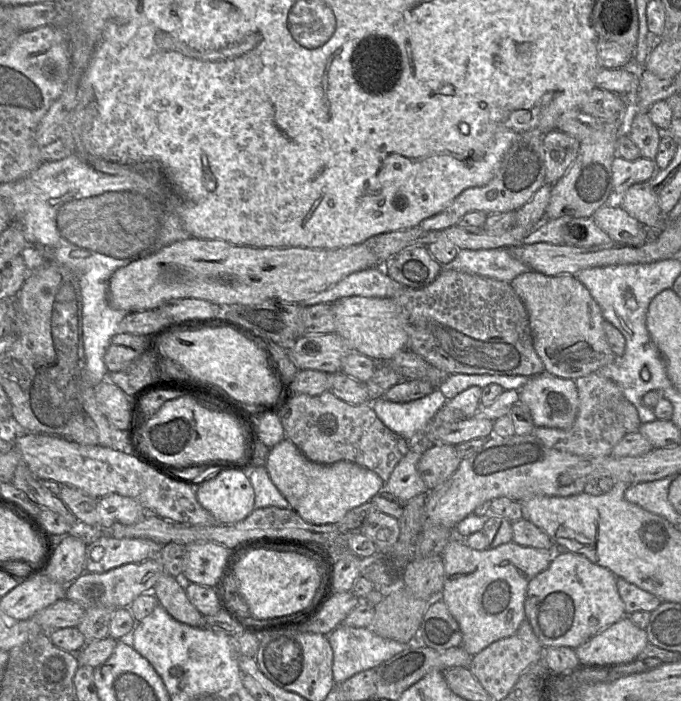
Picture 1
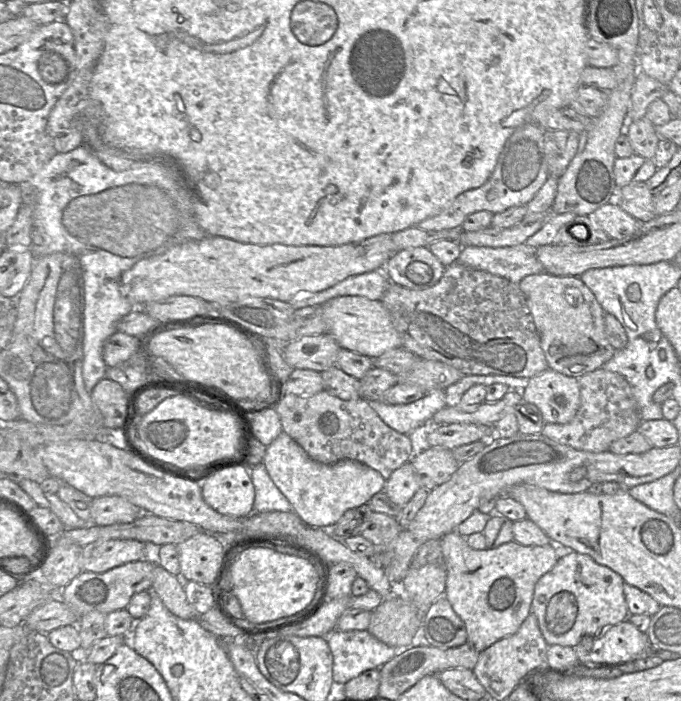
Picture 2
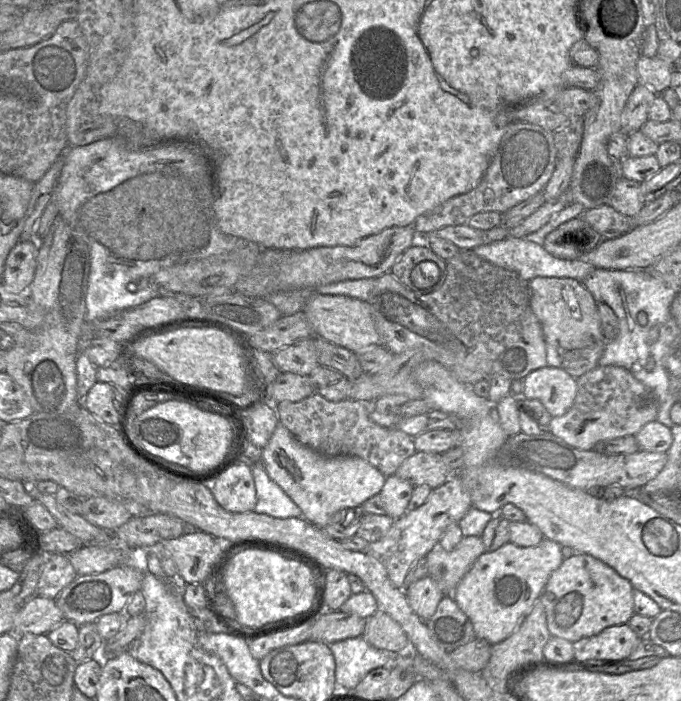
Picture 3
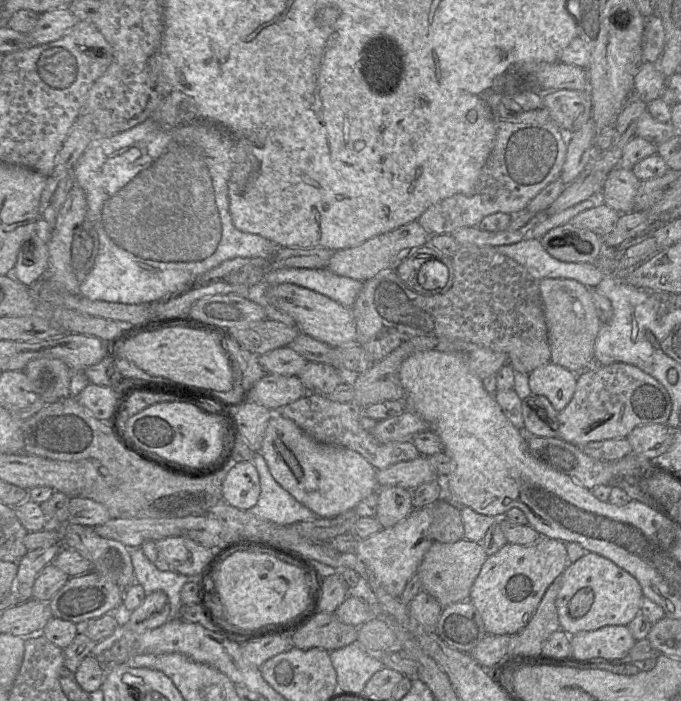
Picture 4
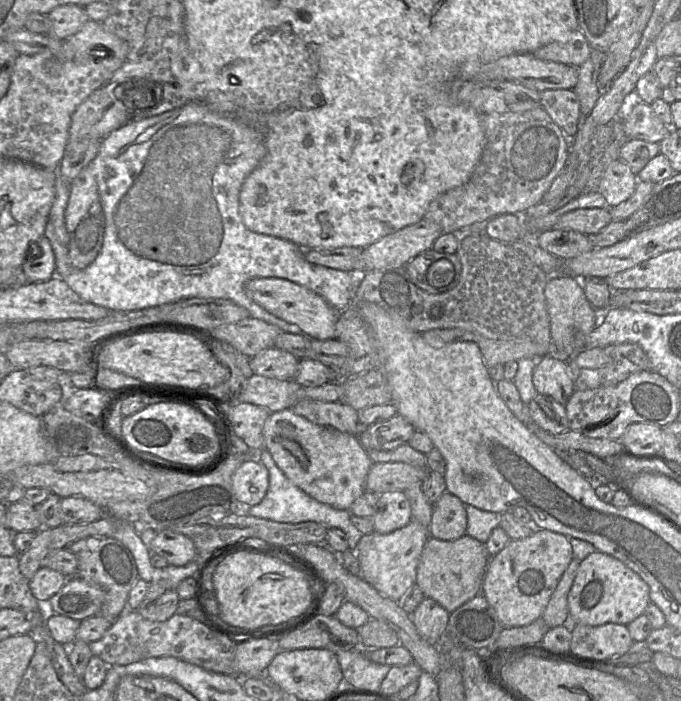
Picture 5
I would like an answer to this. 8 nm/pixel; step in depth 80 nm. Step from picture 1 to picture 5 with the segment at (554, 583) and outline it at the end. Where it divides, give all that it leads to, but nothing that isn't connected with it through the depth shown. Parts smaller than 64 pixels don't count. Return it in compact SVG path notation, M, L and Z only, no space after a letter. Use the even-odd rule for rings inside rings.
M600 551L581 560L567 601L570 622L591 626L605 623L627 625L644 614L651 602L648 584L622 561Z

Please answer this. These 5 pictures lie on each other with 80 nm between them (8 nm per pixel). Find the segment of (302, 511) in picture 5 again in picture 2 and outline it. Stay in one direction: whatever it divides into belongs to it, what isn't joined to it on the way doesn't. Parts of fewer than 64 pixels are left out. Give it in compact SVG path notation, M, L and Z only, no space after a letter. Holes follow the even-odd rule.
M263 463L247 467L254 486L254 512L292 511L288 499L271 480Z

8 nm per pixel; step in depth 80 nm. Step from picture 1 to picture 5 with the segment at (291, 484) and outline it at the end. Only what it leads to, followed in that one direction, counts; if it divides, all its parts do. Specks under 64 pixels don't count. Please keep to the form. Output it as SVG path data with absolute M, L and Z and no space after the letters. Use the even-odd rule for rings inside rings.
M286 408L269 414L263 426L263 437L264 447L285 476L315 500L336 509L349 510L352 503L365 492L366 477L372 461L359 442L358 435L341 432L330 426L315 424L295 414L291 408Z

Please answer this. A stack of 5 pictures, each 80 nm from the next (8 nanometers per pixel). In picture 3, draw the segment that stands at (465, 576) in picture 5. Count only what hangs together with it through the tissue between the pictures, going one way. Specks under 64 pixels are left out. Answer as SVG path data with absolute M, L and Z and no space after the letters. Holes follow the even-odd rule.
M463 536L451 551L444 550L438 543L426 555L428 576L436 582L444 595L453 598L460 580L484 552L484 543L479 536Z

